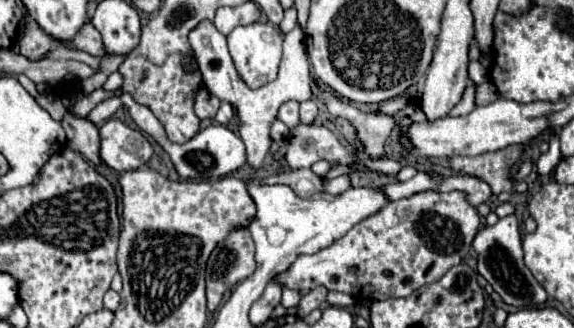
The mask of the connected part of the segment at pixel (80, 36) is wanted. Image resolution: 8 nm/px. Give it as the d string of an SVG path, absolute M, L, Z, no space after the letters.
M87 23L83 25L83 29L75 35L73 41L67 41L65 43L67 47L75 47L75 49L81 49L81 51L87 51L95 57L103 57L105 55L105 49L103 49L103 39L99 37L99 31Z

